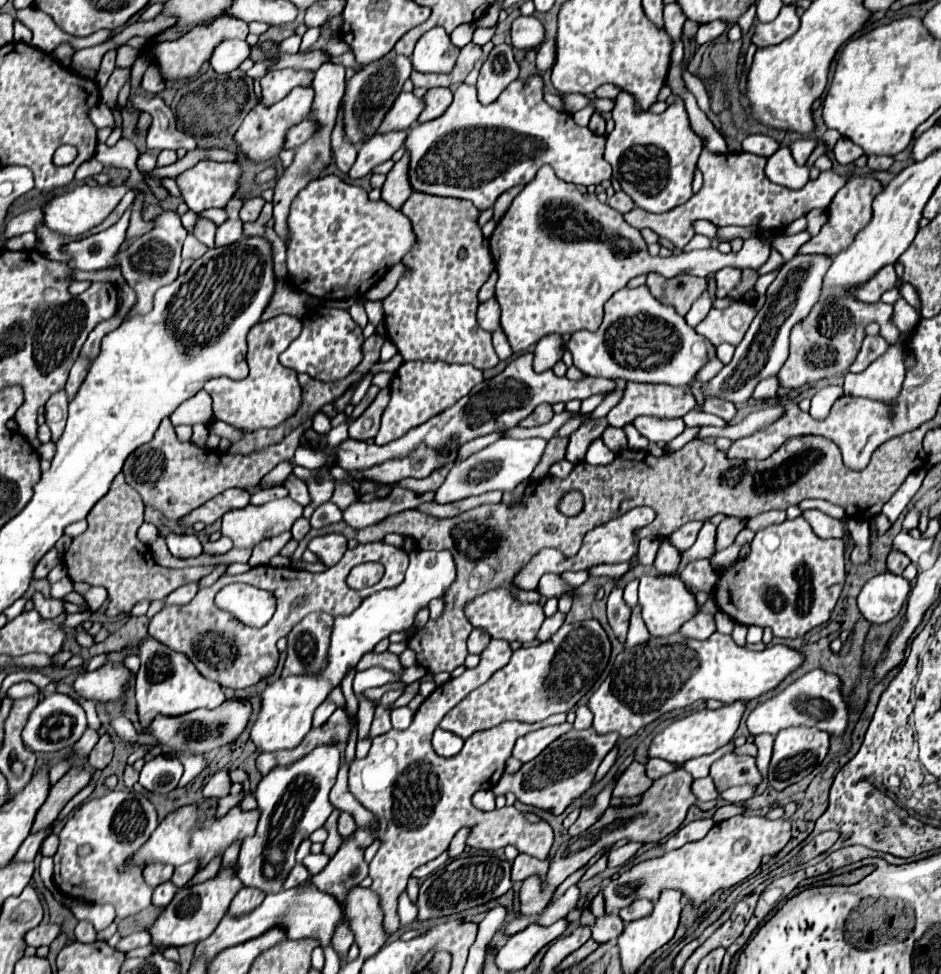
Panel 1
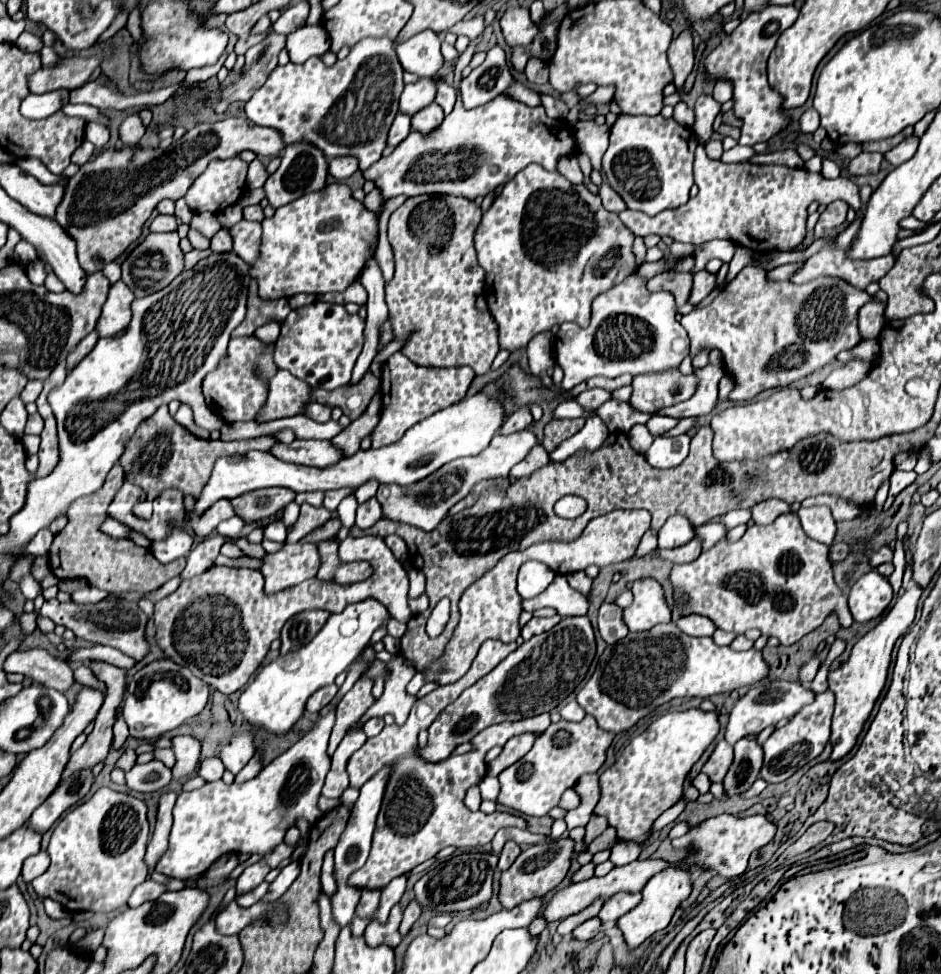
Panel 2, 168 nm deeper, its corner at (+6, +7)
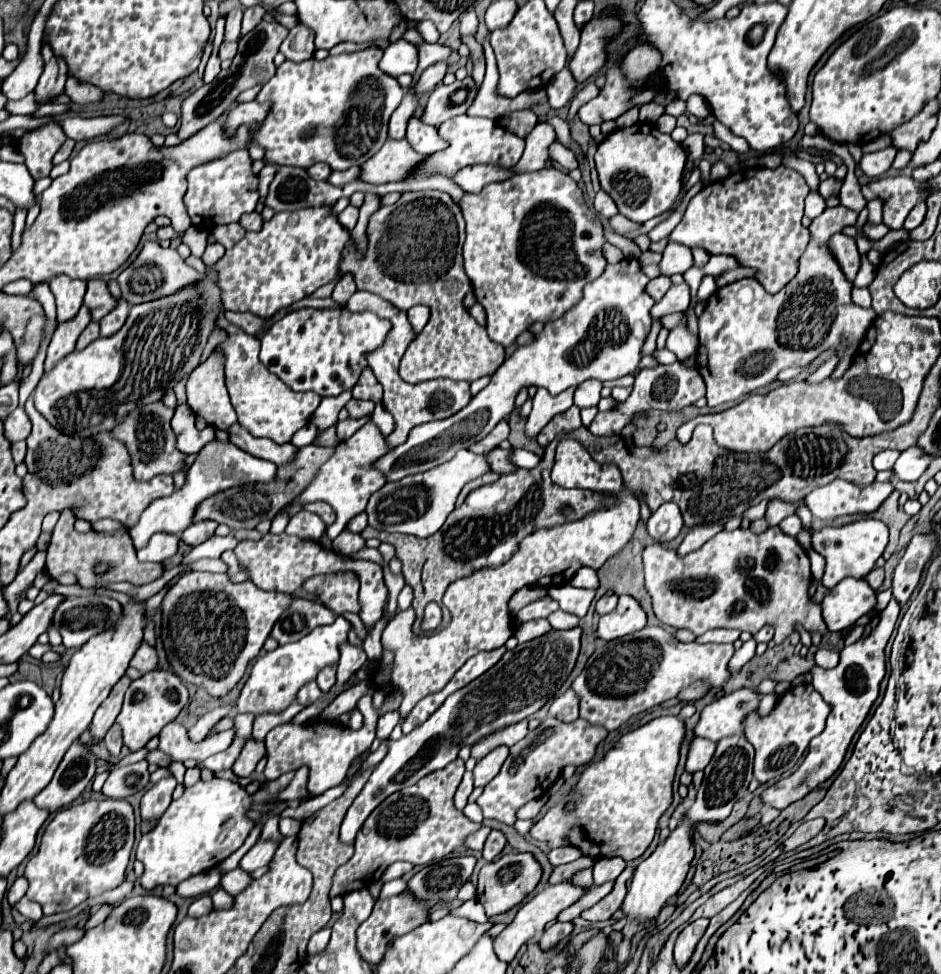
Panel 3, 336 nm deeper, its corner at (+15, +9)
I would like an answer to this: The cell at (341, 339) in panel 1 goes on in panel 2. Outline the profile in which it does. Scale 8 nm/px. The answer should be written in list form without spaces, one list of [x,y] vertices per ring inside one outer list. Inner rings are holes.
[[[315,302],[293,310],[281,322],[281,334],[275,342],[273,362],[279,370],[289,370],[313,388],[335,390],[347,386],[351,370],[365,342],[365,322],[357,314],[349,314],[341,304]]]

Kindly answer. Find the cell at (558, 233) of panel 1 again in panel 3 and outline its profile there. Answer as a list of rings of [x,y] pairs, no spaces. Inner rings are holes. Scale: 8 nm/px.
[[[558,168],[514,174],[504,182],[488,184],[478,194],[466,194],[460,202],[466,220],[464,268],[472,282],[476,300],[484,306],[490,340],[510,346],[534,322],[550,322],[564,316],[582,298],[586,284],[594,282],[608,266],[602,246],[606,244],[604,226],[596,212],[584,202],[582,190]]]

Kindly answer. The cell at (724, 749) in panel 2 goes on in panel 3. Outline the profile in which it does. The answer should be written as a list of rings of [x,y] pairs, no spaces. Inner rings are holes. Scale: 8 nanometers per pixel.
[[[694,738],[694,742],[690,744],[690,754],[688,754],[688,762],[686,762],[686,772],[694,774],[698,770],[704,770],[708,766],[708,762],[712,760],[716,750],[716,744],[712,740],[706,738]]]

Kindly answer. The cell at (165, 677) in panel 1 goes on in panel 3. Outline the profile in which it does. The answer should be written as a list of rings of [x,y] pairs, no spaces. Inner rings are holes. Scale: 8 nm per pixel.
[[[154,670],[154,672],[146,672],[144,676],[140,676],[138,680],[132,680],[126,696],[124,696],[124,704],[122,710],[116,718],[116,722],[122,728],[122,736],[124,736],[124,744],[130,750],[140,750],[144,748],[144,744],[152,738],[158,736],[160,730],[170,724],[172,720],[176,720],[176,716],[180,714],[180,710],[188,704],[188,688],[184,686],[184,682],[170,670]]]

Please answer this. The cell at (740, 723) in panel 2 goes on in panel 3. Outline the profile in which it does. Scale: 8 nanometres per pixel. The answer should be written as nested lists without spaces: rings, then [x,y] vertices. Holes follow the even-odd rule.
[[[740,688],[732,694],[726,694],[702,710],[700,722],[694,728],[696,736],[704,736],[712,742],[718,742],[726,736],[742,734],[744,720],[748,714],[758,710],[762,694],[754,688]]]

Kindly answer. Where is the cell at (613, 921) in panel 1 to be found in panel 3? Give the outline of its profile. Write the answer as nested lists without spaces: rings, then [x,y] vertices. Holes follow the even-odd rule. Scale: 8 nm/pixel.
[[[556,922],[556,924],[552,924],[550,928],[544,930],[544,934],[542,934],[542,938],[540,938],[540,946],[542,946],[544,950],[548,950],[548,948],[556,946],[562,938],[570,936],[572,930],[574,930],[574,924],[572,924],[572,922]]]

